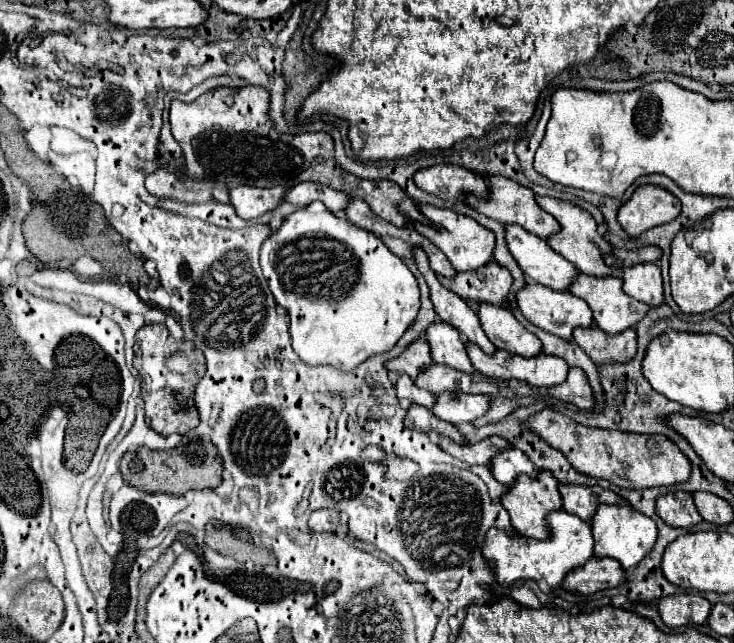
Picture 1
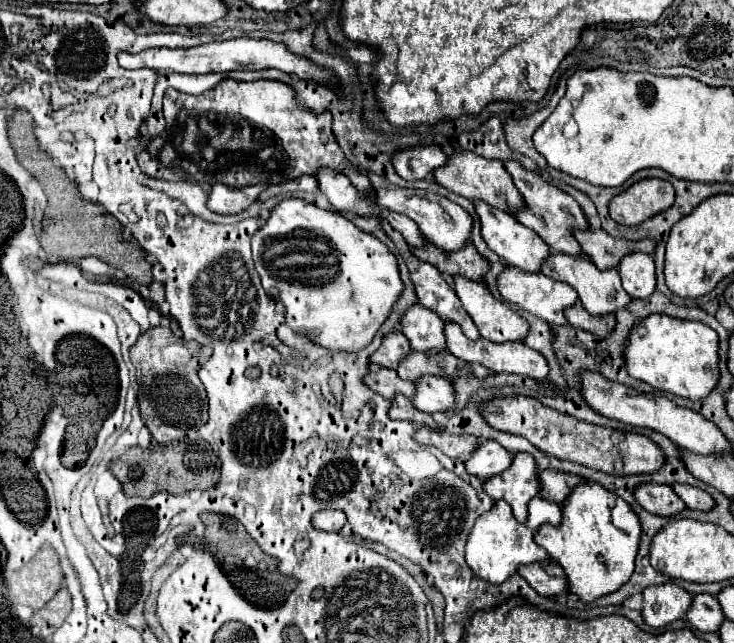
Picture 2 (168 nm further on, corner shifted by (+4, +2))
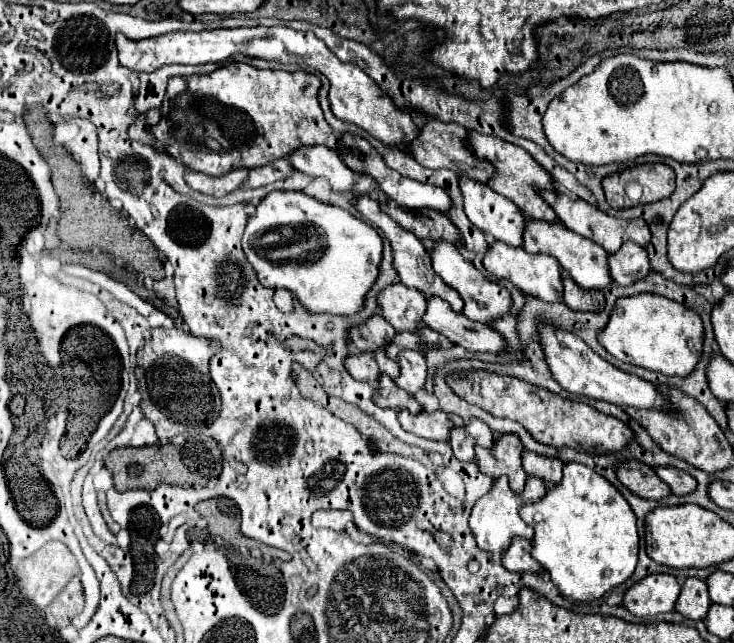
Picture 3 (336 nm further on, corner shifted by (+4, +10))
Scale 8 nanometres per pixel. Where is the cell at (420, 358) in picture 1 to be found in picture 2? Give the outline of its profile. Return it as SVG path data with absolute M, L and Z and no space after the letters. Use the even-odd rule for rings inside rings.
M395 331L395 333L387 333L383 337L381 347L371 355L371 363L379 365L379 367L389 367L389 369L397 369L399 359L405 357L411 351L409 341L403 333Z

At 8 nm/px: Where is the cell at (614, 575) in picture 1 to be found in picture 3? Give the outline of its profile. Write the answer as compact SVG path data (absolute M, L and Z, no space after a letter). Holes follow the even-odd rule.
M515 541L511 543L511 549L507 549L507 553L503 553L501 563L505 569L515 571L515 573L537 573L541 575L543 569L541 565L531 557L531 541Z

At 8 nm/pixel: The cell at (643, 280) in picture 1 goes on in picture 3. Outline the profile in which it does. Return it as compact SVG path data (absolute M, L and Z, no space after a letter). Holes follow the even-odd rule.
M631 241L623 243L619 253L609 255L607 259L611 265L611 275L615 277L615 283L619 283L623 287L645 279L651 271L649 255L647 255L645 247L639 247Z

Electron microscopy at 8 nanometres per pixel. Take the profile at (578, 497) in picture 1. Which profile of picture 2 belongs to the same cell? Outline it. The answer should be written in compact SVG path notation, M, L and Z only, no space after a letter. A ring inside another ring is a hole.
M539 471L539 485L541 485L541 497L553 503L563 503L565 497L569 495L569 491L579 485L583 479L577 475L569 475L569 473L561 473L561 471Z

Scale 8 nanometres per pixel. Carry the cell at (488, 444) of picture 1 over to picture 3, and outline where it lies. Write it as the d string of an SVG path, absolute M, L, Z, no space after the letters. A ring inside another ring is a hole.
M399 411L399 423L403 425L405 431L411 431L425 439L449 441L449 435L451 435L451 419L443 411L435 411L435 413L423 411L419 415Z

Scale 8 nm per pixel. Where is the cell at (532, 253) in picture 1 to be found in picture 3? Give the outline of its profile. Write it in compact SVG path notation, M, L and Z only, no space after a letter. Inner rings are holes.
M461 177L459 181L463 197L465 197L465 213L471 219L471 223L481 229L483 233L491 233L497 241L503 241L505 245L511 247L523 247L523 233L525 233L525 225L527 219L525 215L517 209L517 205L513 201L507 201L503 197L499 197L493 189L489 189L483 183L471 181L469 177Z

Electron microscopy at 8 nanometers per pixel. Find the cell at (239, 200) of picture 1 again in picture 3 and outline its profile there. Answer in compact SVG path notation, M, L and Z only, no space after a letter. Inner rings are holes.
M187 169L185 177L187 177L187 183L191 185L193 191L213 195L213 197L225 197L225 195L233 193L235 189L243 187L243 183L249 177L249 169L235 169L235 171L221 175L221 177L211 177L211 175L203 175L203 173Z

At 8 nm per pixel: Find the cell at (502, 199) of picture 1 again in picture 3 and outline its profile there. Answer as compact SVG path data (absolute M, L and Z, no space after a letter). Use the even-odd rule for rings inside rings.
M429 117L427 125L419 133L419 141L411 145L411 153L417 163L427 169L453 169L459 177L469 177L479 183L487 183L495 175L495 167L487 159L479 159L467 145L469 131L457 123L441 123L439 119Z

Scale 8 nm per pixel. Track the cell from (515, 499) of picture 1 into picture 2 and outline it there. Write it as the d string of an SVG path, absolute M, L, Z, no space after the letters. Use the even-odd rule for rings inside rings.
M515 453L513 463L495 477L489 477L483 483L483 491L493 499L505 499L513 507L517 521L527 519L527 503L539 495L537 465L529 453Z

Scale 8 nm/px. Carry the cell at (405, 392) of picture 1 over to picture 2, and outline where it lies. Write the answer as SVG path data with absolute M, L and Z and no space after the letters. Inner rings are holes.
M373 369L373 371L367 373L367 377L363 377L363 383L365 383L371 391L379 393L381 397L385 397L387 401L393 401L395 393L399 391L401 379L399 379L397 373L391 371L391 369Z

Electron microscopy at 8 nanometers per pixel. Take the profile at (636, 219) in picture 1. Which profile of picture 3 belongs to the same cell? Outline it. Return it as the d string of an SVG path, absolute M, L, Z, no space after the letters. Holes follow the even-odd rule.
M647 163L605 177L603 189L613 209L647 205L667 199L675 191L675 173L663 163Z

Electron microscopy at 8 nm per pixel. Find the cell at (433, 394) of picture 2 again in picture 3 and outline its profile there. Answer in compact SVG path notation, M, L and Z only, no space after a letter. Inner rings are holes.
M403 351L399 355L399 367L401 367L401 375L399 379L395 379L395 383L407 391L409 395L415 395L419 389L425 387L427 381L427 363L423 353L419 351Z

